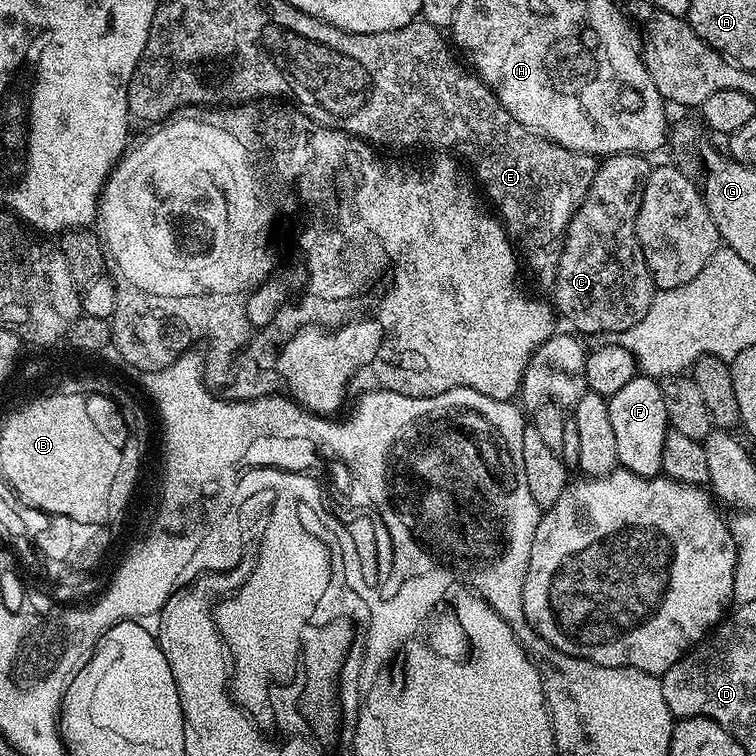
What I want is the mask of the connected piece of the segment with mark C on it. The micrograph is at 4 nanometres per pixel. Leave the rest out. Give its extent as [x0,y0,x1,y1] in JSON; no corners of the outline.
[552,153,656,335]

